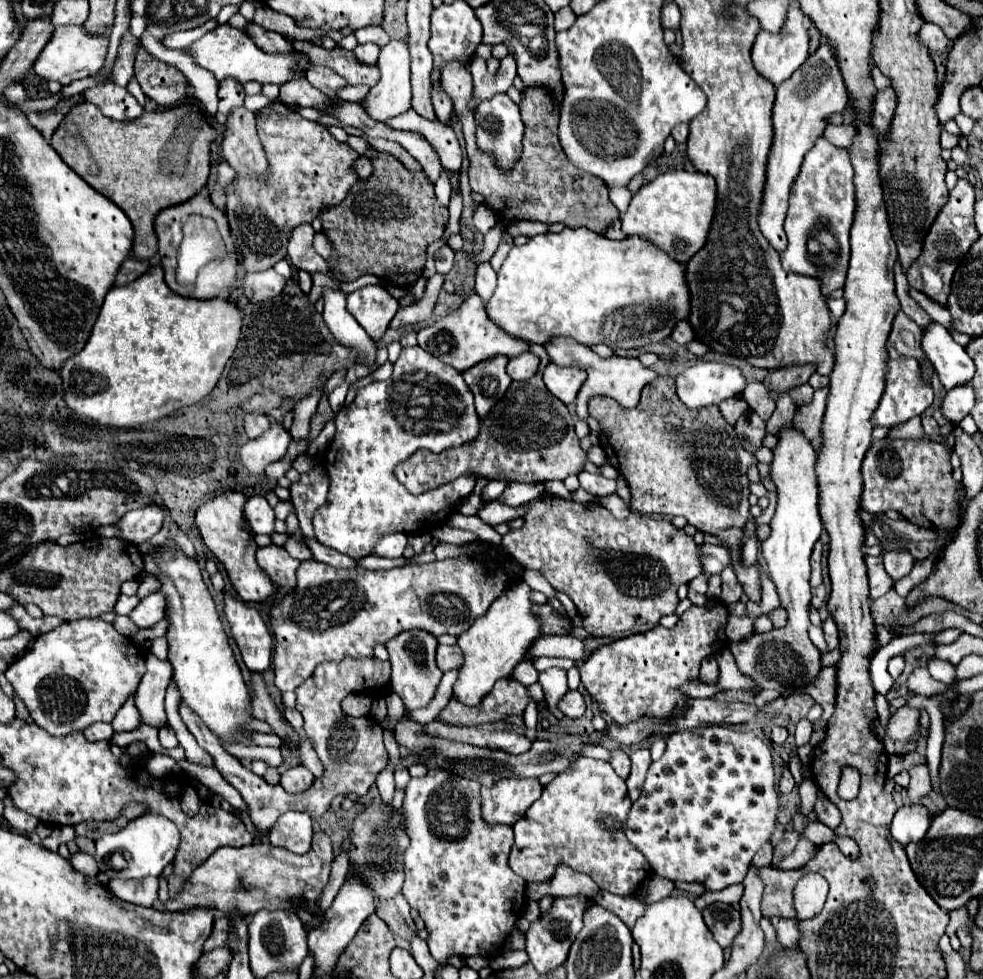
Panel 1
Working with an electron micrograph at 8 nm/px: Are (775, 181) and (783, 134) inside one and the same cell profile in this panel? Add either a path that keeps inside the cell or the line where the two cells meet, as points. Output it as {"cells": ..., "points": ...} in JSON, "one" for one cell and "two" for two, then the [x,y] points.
{"cells":"one","points":[[778,157]]}

